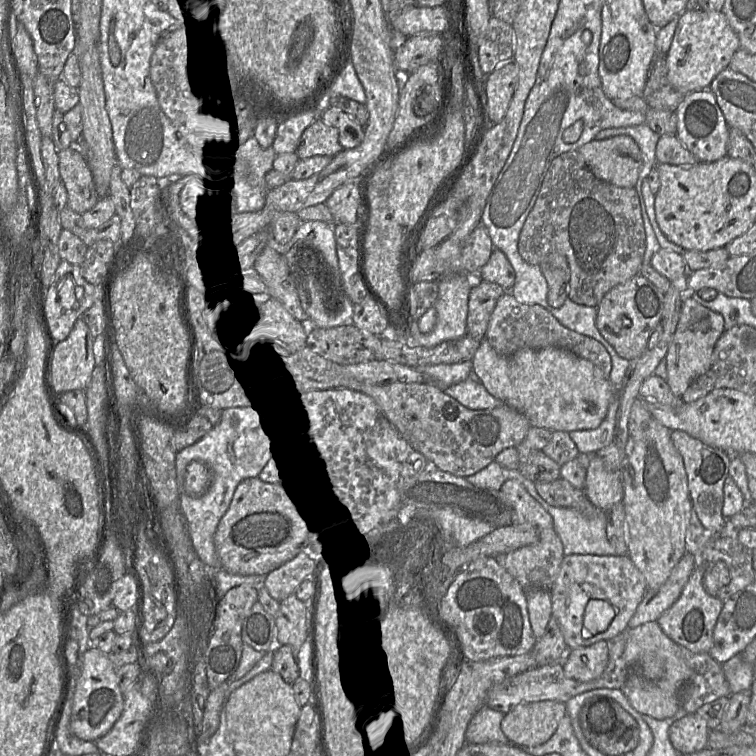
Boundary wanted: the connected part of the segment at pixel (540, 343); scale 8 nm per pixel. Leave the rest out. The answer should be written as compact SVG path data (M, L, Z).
M505 291L498 299L490 316L485 337L500 356L509 356L522 349L539 350L558 347L588 360L601 371L605 378L609 379L612 369L611 357L602 344L564 327L542 306L518 302L510 291Z

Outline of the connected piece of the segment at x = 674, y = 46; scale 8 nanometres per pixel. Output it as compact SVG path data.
M685 10L678 18L667 53L668 79L683 94L709 89L713 79L729 66L739 49L739 38L722 11Z

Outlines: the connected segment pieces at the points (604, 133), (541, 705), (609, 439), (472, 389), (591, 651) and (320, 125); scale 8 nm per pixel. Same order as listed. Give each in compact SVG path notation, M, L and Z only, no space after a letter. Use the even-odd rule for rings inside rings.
M644 123L638 126L604 129L596 135L595 139L603 140L620 135L631 137L640 148L643 165L637 179L637 182L639 182L639 179L643 179L644 176L649 175L650 171L655 168L658 163L655 152L660 135L652 131L650 127Z
M525 702L504 714L500 728L516 746L537 746L550 739L566 714L563 702Z
M619 390L611 400L607 414L601 424L592 430L581 430L569 432L571 440L581 454L597 453L600 449L614 442L616 415L620 406Z
M471 378L452 385L442 392L470 410L494 409L504 405L492 397L481 383L475 382Z
M599 641L587 647L572 649L563 671L566 677L576 681L592 681L599 678L607 667L609 646Z
M317 119L302 133L295 153L300 159L306 159L312 156L334 157L342 150L338 129Z

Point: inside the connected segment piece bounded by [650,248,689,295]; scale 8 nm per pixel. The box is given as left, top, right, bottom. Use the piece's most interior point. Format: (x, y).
(671, 265)

